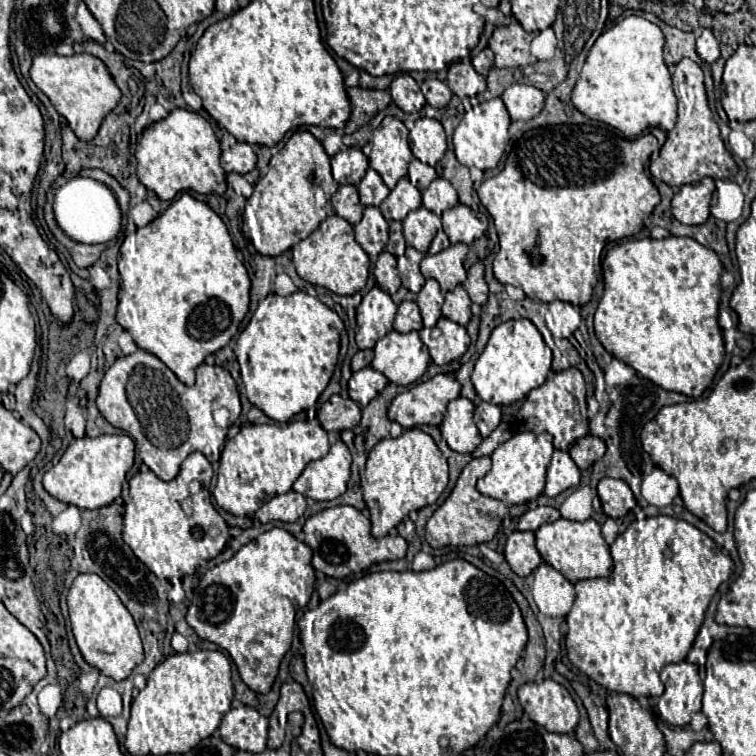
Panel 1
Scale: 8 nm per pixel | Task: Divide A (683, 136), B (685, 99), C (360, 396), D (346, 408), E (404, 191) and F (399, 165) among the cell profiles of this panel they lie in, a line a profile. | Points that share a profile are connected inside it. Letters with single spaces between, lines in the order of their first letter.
A B
C
D
E
F

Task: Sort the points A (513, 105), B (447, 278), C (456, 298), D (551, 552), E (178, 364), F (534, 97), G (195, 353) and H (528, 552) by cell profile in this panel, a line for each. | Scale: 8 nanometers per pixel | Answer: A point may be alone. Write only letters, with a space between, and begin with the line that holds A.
A F
B
C
D
E G
H

